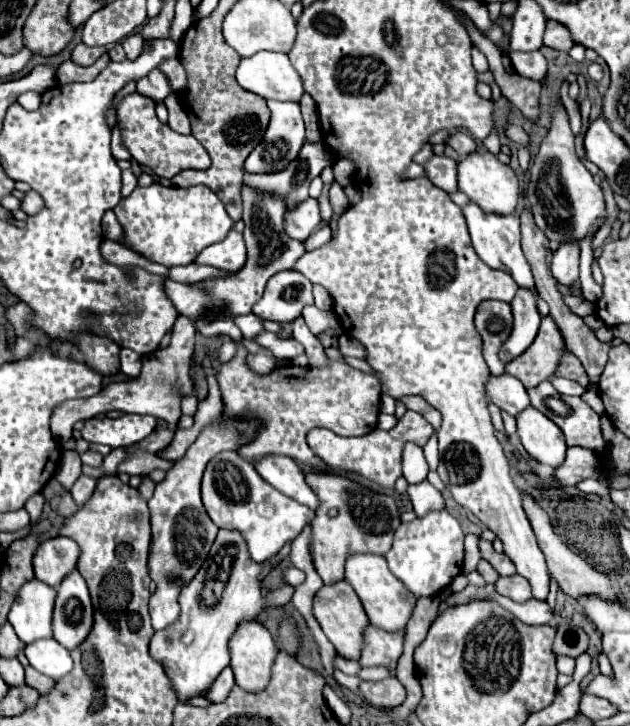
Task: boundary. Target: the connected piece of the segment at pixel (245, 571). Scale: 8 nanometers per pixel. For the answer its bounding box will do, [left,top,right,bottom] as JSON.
[150,528,266,704]

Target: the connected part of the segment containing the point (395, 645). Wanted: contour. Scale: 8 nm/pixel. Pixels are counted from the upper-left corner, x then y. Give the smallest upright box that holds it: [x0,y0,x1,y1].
[360,624,404,668]

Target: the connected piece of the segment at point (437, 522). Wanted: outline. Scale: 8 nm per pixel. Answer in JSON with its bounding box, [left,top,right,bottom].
[386,510,464,596]

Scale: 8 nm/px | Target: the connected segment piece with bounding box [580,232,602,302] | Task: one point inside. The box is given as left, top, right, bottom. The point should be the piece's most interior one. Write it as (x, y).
(591, 290)

